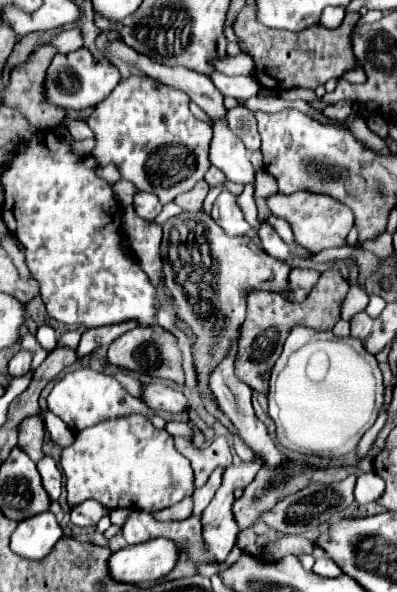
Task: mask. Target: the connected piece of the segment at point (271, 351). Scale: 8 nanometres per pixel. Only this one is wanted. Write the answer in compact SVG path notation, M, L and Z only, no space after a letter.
M325 271L309 297L303 303L291 303L289 299L281 297L279 293L269 291L255 291L247 297L247 319L241 329L241 339L237 343L237 359L235 359L235 375L243 379L253 391L267 393L269 387L269 373L275 361L281 355L283 343L289 331L295 325L311 327L315 331L331 331L339 321L341 303L349 291L349 285L341 277L339 271Z

